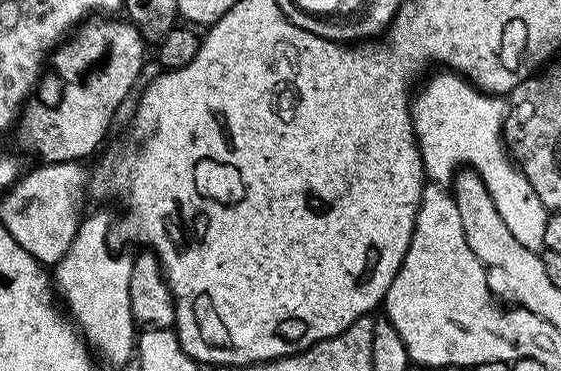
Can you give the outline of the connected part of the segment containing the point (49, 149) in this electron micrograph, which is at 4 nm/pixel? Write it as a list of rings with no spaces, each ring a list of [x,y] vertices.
[[[98,16],[77,27],[72,37],[53,51],[52,63],[62,85],[62,98],[55,102],[27,101],[16,123],[16,130],[22,133],[22,146],[30,154],[39,154],[43,163],[82,162],[89,154],[97,155],[103,149],[102,141],[118,114],[118,109],[126,102],[126,97],[134,90],[142,65],[146,62],[148,44],[134,23],[118,16]]]

